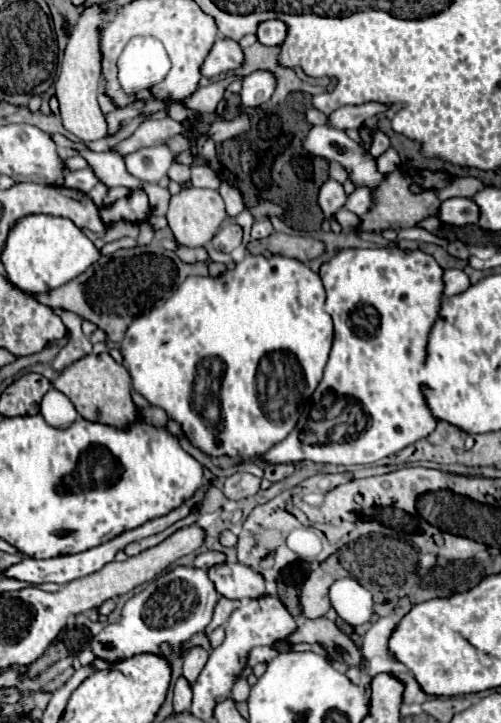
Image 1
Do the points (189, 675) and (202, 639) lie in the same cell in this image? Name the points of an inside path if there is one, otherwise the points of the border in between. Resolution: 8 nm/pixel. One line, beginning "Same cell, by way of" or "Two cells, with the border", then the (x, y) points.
Two cells, with the border (185, 655), (190, 649), (194, 647), (203, 647), (203, 649), (206, 649), (209, 652)

